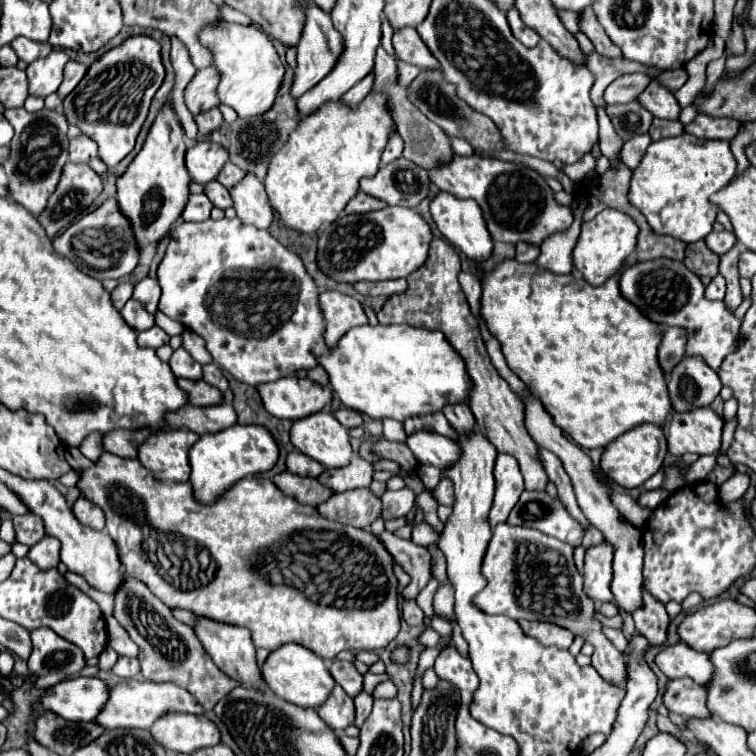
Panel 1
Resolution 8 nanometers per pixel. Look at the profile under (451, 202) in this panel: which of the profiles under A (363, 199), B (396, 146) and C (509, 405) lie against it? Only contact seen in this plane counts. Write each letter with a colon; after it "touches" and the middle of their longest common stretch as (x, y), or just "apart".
A: apart
B: apart
C: touches (451, 245)

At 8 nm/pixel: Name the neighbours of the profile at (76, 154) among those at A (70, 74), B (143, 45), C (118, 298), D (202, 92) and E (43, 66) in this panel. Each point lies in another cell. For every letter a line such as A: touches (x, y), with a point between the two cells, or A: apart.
A: apart
B: touches (93, 141)
C: apart
D: apart
E: apart

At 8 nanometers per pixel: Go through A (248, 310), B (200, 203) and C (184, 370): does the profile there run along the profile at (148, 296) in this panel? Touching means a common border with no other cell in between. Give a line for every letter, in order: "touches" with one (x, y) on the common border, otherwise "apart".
A: touches (160, 294)
B: apart
C: apart

